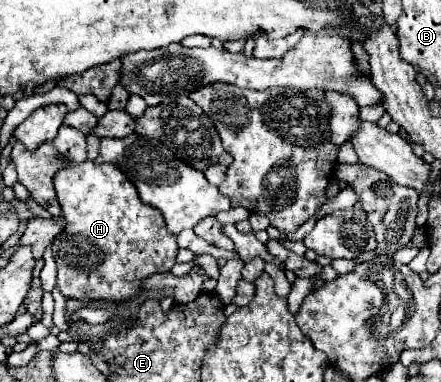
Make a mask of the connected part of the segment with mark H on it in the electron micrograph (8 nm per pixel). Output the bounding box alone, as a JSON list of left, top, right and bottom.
[52,164,176,302]

